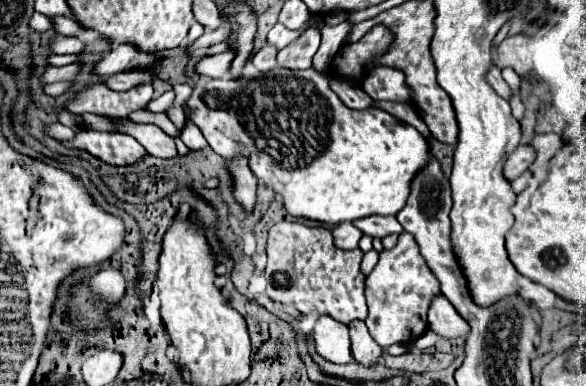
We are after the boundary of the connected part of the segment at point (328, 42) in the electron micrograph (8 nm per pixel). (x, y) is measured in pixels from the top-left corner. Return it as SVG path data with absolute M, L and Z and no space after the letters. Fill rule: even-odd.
M320 19L312 23L311 27L320 27L320 31L322 31L322 45L318 49L318 59L314 59L312 67L318 69L318 71L326 71L330 61L332 61L332 57L338 53L340 45L346 39L346 35L348 35L352 25L350 23L340 23L330 27L323 19Z

